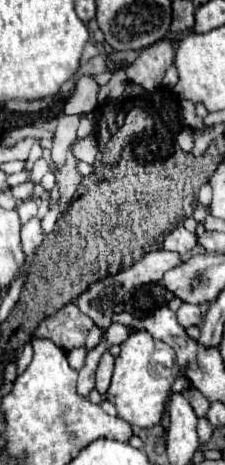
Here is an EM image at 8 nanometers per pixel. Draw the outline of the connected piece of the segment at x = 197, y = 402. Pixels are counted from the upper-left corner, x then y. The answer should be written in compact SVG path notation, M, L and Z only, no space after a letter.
M189 390L187 392L187 400L191 402L191 406L193 406L193 410L195 410L195 414L199 416L199 418L203 418L205 414L207 414L207 410L209 410L209 402L207 402L207 398L203 396L203 394L199 394L197 390Z

